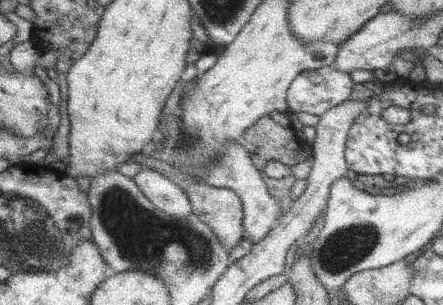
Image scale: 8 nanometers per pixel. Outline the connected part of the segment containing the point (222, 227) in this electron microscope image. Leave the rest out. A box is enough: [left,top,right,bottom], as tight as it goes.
[130,145,242,253]

